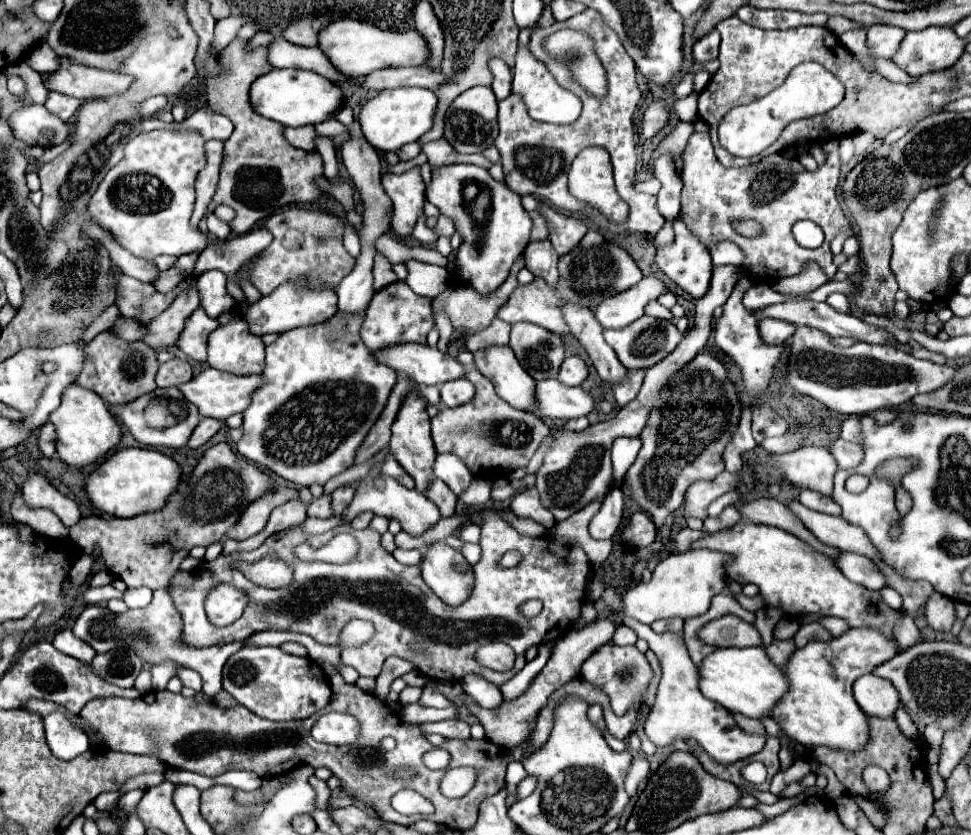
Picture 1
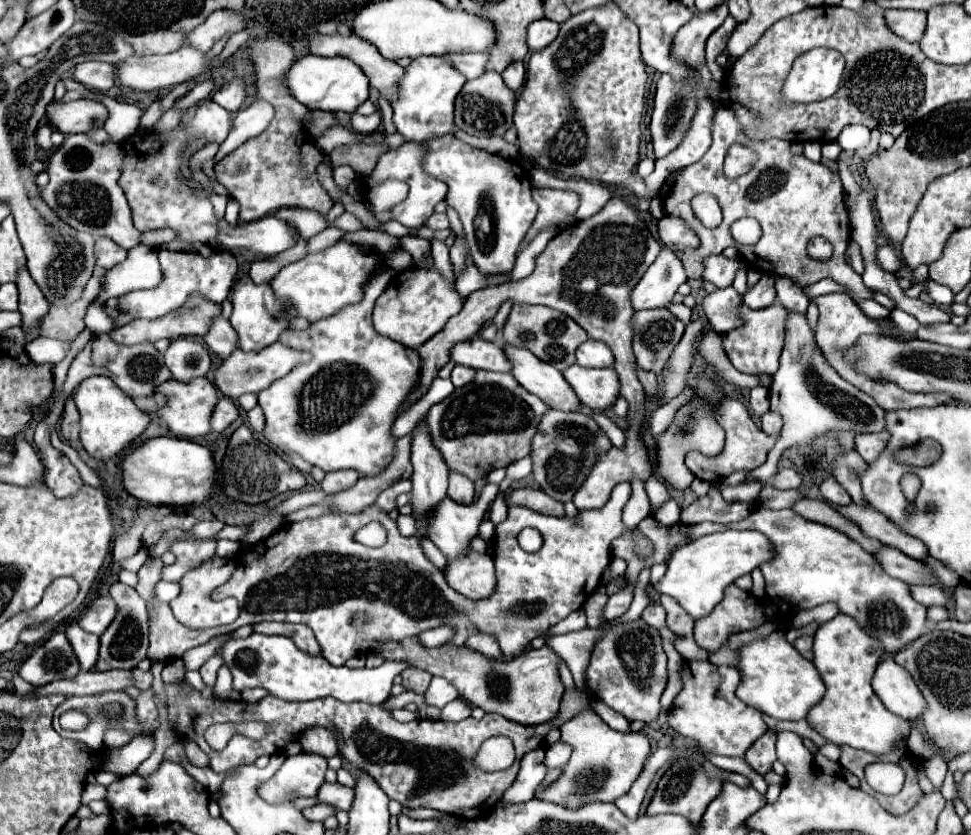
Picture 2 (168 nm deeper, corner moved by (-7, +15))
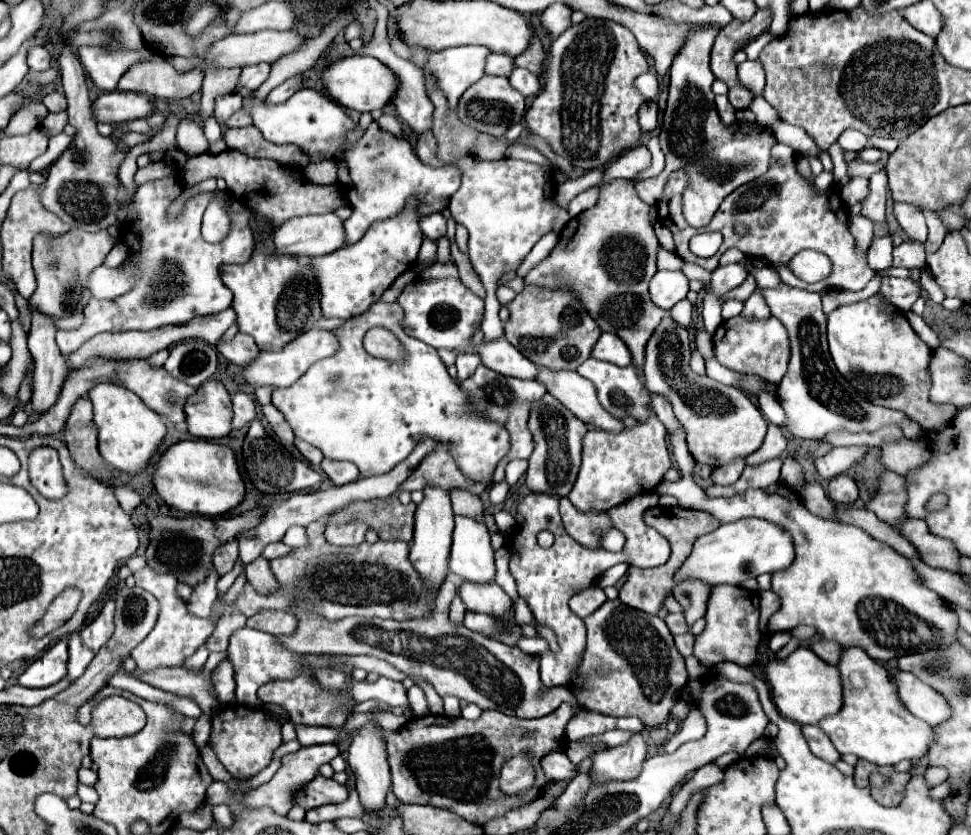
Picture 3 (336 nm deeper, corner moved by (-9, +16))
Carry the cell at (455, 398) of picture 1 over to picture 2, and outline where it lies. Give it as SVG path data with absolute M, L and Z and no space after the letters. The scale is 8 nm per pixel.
M455 365L453 371L451 371L451 381L455 387L463 387L467 383L471 383L475 379L475 369L471 367L465 367L465 365Z

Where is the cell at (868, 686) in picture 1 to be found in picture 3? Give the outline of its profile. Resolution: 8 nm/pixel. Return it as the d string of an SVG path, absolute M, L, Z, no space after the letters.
M897 672L897 676L893 676L893 682L897 684L901 702L913 716L925 720L933 728L949 720L951 708L945 696L929 688L917 676L913 676L911 672Z

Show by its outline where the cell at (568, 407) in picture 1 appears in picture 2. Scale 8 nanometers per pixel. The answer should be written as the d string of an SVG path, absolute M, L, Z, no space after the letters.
M571 365L563 371L565 381L571 385L575 395L579 395L581 405L603 411L611 407L619 397L619 377L615 369L585 369Z

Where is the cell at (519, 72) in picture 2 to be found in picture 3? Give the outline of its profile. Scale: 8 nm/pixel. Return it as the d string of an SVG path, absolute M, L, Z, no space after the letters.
M515 68L513 74L509 76L509 82L515 90L519 90L523 96L535 96L539 90L541 90L541 82L535 74L531 74L529 70L525 68Z

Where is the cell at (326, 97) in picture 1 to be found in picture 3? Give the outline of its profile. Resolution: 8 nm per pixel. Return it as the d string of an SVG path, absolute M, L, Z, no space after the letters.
M351 56L337 60L323 72L323 82L335 102L357 112L373 112L375 108L383 108L393 100L393 92L397 92L397 76L393 76L385 64L371 56Z

